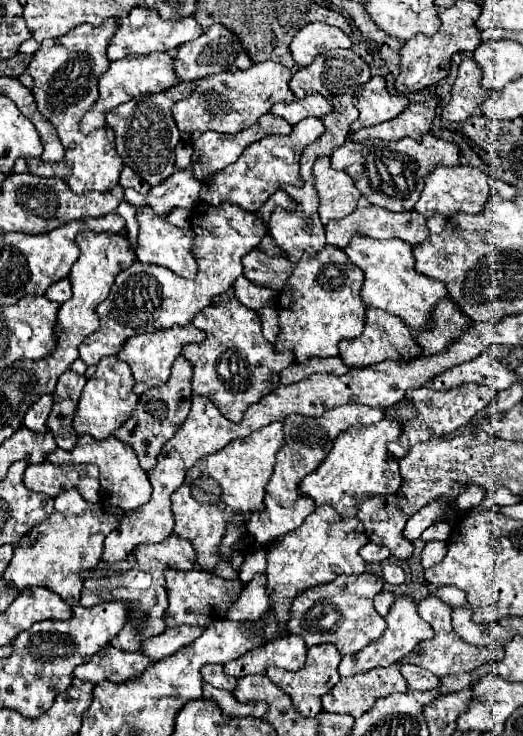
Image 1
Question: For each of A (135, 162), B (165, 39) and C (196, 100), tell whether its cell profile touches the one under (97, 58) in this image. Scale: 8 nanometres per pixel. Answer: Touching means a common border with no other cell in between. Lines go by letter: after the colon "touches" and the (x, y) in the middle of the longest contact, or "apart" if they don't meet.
A: touches (114, 144)
B: touches (110, 41)
C: apart

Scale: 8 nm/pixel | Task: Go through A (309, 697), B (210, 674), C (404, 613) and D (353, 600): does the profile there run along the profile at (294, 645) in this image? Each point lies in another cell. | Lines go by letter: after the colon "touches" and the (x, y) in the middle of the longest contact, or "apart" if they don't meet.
A: touches (289, 669)
B: touches (228, 673)
C: apart
D: touches (300, 637)

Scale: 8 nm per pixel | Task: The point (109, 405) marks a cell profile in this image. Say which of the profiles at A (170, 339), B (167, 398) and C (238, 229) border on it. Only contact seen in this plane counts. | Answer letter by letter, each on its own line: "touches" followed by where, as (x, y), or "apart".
A: touches (131, 373)
B: touches (130, 416)
C: touches (103, 357)

